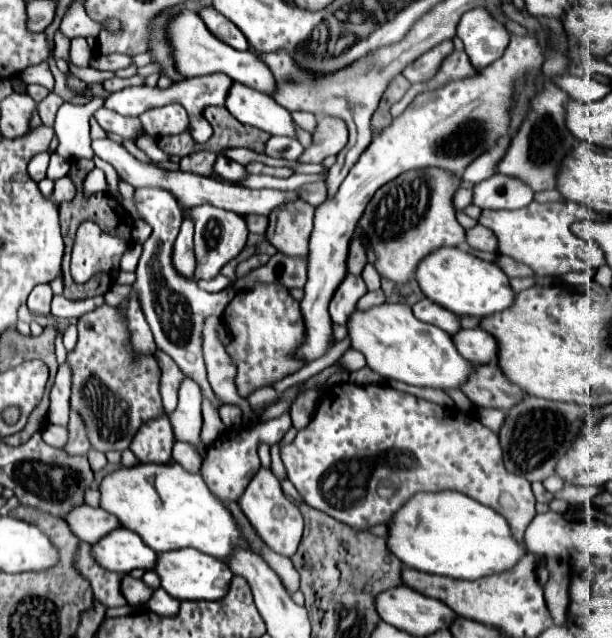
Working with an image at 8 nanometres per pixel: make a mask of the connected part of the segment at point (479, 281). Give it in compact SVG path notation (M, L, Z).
M441 247L425 257L417 267L415 279L427 299L445 309L451 309L459 317L469 315L483 319L487 315L509 309L515 301L515 291L509 285L509 277L495 263L473 257L459 247Z

